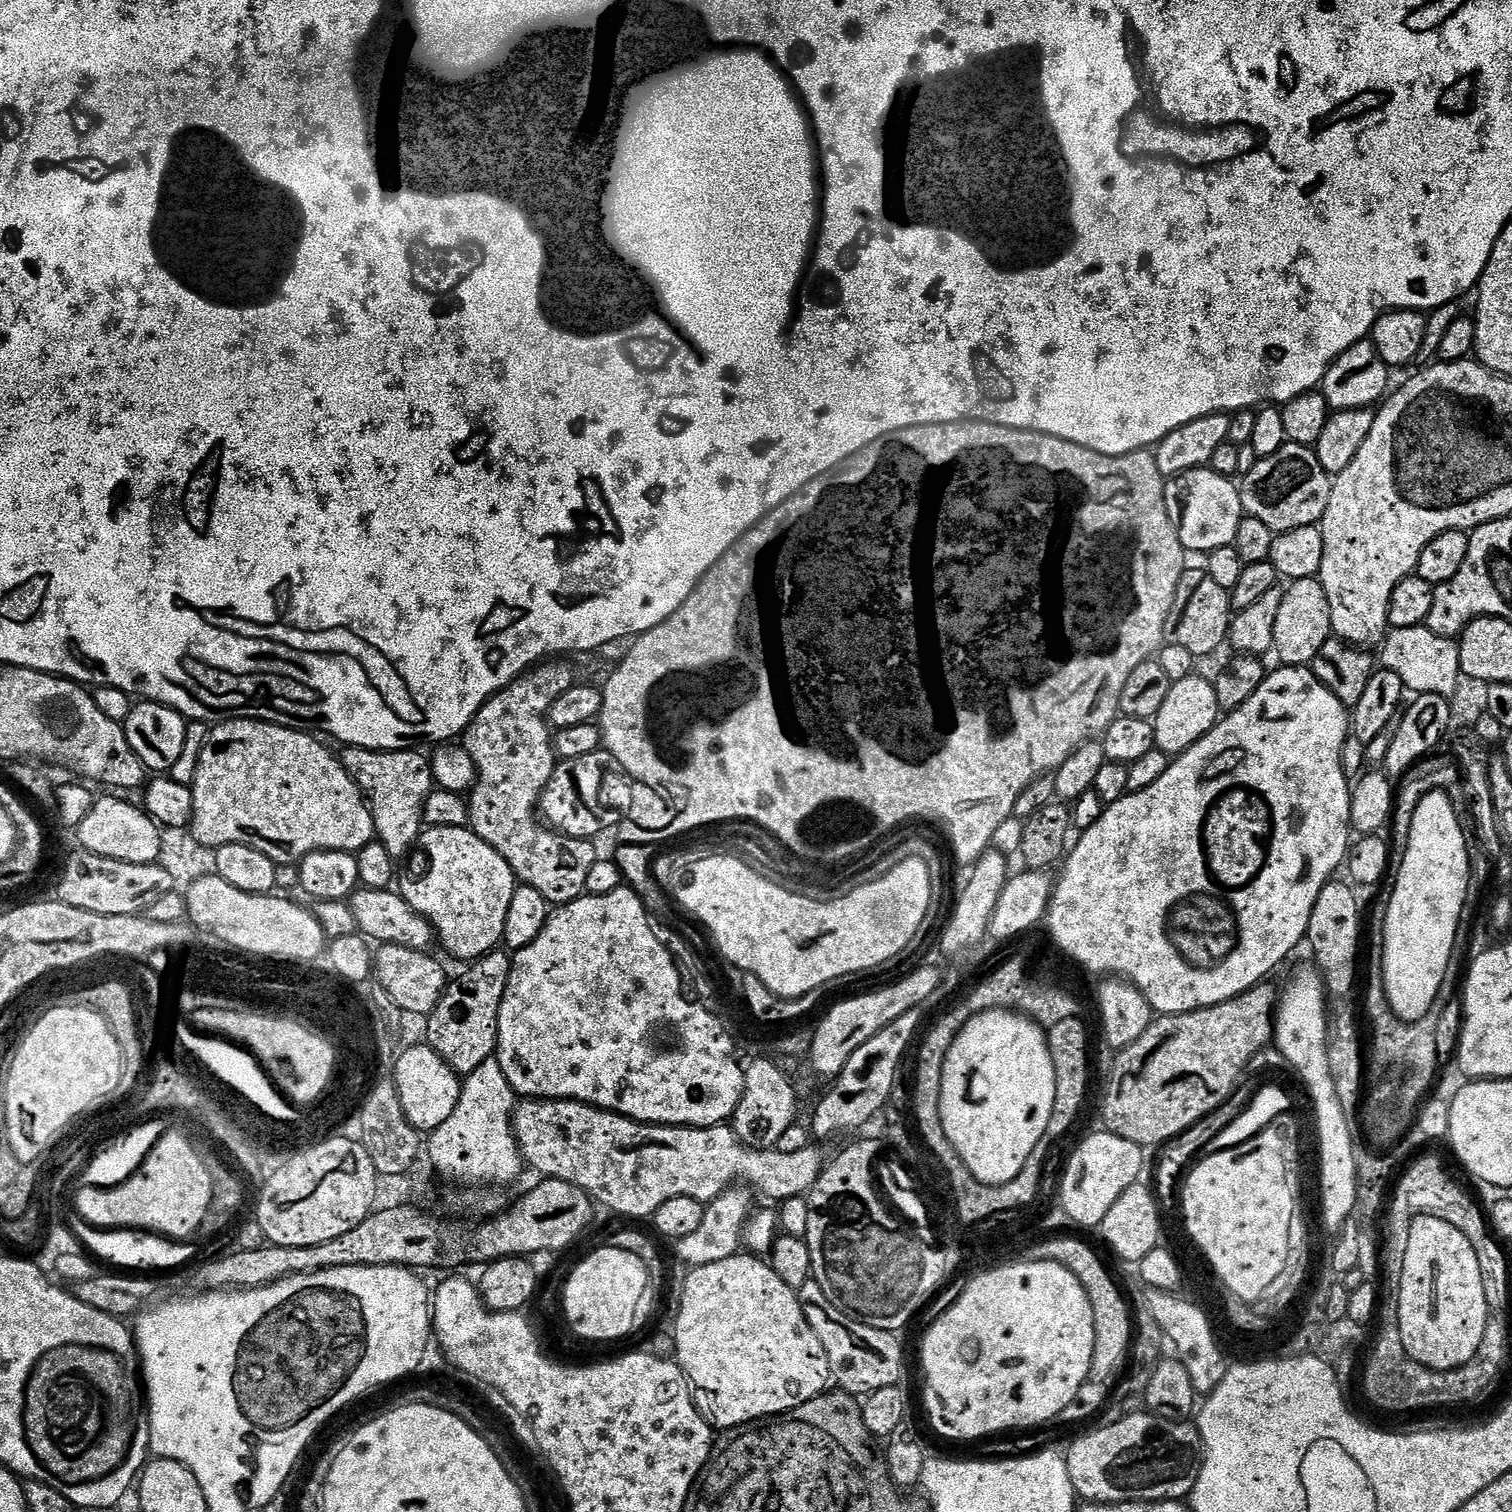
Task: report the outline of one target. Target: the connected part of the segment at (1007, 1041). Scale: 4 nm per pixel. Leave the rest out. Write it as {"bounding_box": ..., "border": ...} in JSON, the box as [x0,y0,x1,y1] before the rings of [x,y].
{"bounding_box":[940,1008,1056,1188],"border":[[[988,1008],[972,1016],[960,1033],[951,1037],[944,1056],[940,1113],[944,1137],[968,1167],[972,1179],[989,1188],[1003,1188],[1019,1181],[1022,1166],[1026,1166],[1034,1146],[1038,1146],[1038,1138],[1049,1132],[1055,1097],[1056,1075],[1048,1037],[1032,1017],[1011,1008]]]}

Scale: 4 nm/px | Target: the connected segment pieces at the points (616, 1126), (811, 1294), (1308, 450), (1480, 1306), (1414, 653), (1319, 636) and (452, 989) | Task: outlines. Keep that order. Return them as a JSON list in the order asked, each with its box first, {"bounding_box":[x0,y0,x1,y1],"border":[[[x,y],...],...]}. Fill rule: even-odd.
[{"bounding_box":[512,1098,826,1218],"border":[[[524,1098],[515,1105],[515,1112],[512,1113],[512,1130],[516,1136],[517,1146],[523,1156],[523,1163],[533,1168],[536,1172],[541,1172],[541,1177],[549,1180],[561,1180],[562,1182],[570,1182],[574,1186],[578,1186],[592,1197],[597,1205],[600,1204],[604,1208],[609,1208],[612,1212],[617,1212],[620,1216],[644,1216],[651,1218],[658,1210],[658,1206],[662,1206],[662,1202],[670,1202],[670,1198],[694,1198],[698,1203],[707,1206],[712,1200],[718,1199],[724,1193],[725,1188],[733,1187],[734,1182],[747,1186],[753,1193],[765,1196],[768,1202],[783,1202],[794,1198],[795,1196],[803,1196],[812,1191],[812,1187],[818,1182],[818,1178],[824,1173],[826,1167],[826,1155],[820,1148],[809,1146],[802,1150],[796,1151],[794,1154],[782,1154],[776,1151],[775,1147],[765,1148],[749,1148],[747,1144],[743,1144],[736,1137],[735,1132],[727,1123],[715,1124],[712,1128],[681,1128],[678,1124],[643,1124],[637,1120],[630,1119],[629,1116],[623,1116],[617,1112],[608,1112],[604,1108],[596,1108],[592,1104],[583,1104],[577,1100],[537,1100],[535,1098]]]},{"bounding_box":[798,1278,904,1394],"border":[[[809,1278],[798,1290],[802,1314],[806,1314],[806,1322],[810,1322],[810,1330],[822,1342],[822,1350],[826,1350],[828,1370],[833,1381],[836,1380],[841,1389],[853,1394],[867,1394],[874,1390],[891,1388],[900,1376],[900,1367],[904,1364],[904,1356],[900,1353],[897,1337],[890,1332],[877,1328],[868,1328],[864,1324],[851,1320],[842,1310],[834,1310],[830,1306],[830,1298],[822,1294],[822,1286]]]},{"bounding_box":[1239,443,1333,534],"border":[[[1284,443],[1274,454],[1259,457],[1256,465],[1249,473],[1242,476],[1239,485],[1240,501],[1249,517],[1264,522],[1273,534],[1298,530],[1302,526],[1319,525],[1326,514],[1326,506],[1330,502],[1333,477],[1318,462],[1315,451],[1307,444]]]},{"bounding_box":[1398,1216,1490,1372],"border":[[[1417,1216],[1410,1226],[1400,1275],[1398,1318],[1402,1346],[1406,1346],[1408,1359],[1433,1372],[1463,1369],[1464,1364],[1470,1362],[1470,1358],[1474,1358],[1477,1350],[1482,1348],[1482,1334],[1486,1334],[1490,1313],[1486,1290],[1482,1286],[1478,1254],[1474,1254],[1474,1246],[1470,1246],[1466,1234],[1462,1234],[1462,1230],[1458,1230],[1450,1222],[1442,1222],[1442,1218]]]},{"bounding_box":[1378,624,1461,698],"border":[[[1424,624],[1418,627],[1400,627],[1389,631],[1380,650],[1378,660],[1381,667],[1398,674],[1411,693],[1438,693],[1450,698],[1455,692],[1461,678],[1460,648],[1455,639],[1436,635]]]},{"bounding_box":[1274,579,1332,666],"border":[[[1319,579],[1293,580],[1284,588],[1278,616],[1274,618],[1274,656],[1284,666],[1311,665],[1314,654],[1332,636],[1330,602],[1326,602],[1326,590],[1322,590]]]},{"bounding_box":[426,950,512,1078],"border":[[[493,950],[465,968],[468,969],[461,976],[453,975],[449,979],[438,1006],[434,1006],[427,1016],[429,1032],[426,1039],[428,1047],[434,1049],[461,1078],[496,1055],[498,1014],[506,994],[506,982],[510,982],[512,956],[504,950]]]}]

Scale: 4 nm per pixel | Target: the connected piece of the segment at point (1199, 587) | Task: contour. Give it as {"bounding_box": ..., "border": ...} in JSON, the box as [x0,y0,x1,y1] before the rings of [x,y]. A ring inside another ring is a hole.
{"bounding_box":[1164,570,1234,658],"border":[[[1186,570],[1178,582],[1170,612],[1165,620],[1164,639],[1190,650],[1197,658],[1204,658],[1220,647],[1225,647],[1228,627],[1232,625],[1234,611],[1230,592],[1211,580],[1207,571]]]}

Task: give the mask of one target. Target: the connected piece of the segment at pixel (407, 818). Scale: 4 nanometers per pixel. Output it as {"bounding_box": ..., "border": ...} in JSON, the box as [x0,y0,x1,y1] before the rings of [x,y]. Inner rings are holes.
{"bounding_box":[338,746,434,857],"border":[[[348,746],[343,751],[338,757],[368,802],[376,827],[375,839],[386,846],[392,856],[407,857],[420,839],[424,803],[434,790],[429,757],[417,750],[375,752],[369,748]]]}

